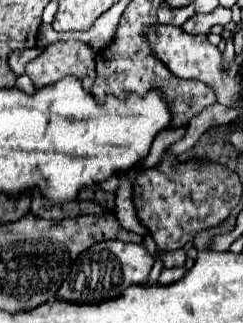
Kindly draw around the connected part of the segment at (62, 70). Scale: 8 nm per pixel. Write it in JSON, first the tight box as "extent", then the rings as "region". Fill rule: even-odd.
{"extent":[27,41,95,91],"region":[[[57,41],[27,65],[27,75],[37,89],[57,83],[67,75],[81,79],[83,89],[91,91],[95,81],[95,51],[81,41]]]}

